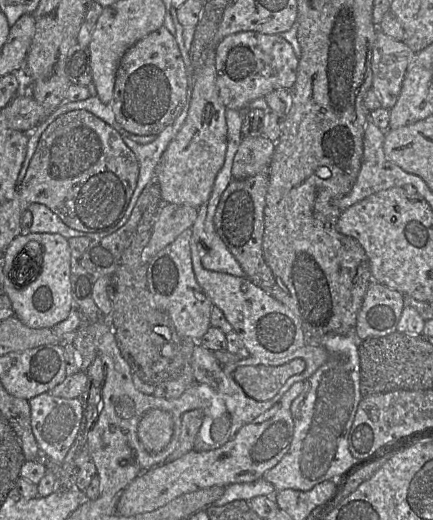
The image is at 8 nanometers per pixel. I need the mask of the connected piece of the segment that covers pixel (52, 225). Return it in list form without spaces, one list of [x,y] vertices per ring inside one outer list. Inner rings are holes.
[[[39,203],[30,204],[27,208],[32,213],[30,232],[32,233],[57,233],[69,239],[71,237],[87,237],[90,240],[100,240],[107,236],[107,231],[84,232],[67,226],[47,206]]]

